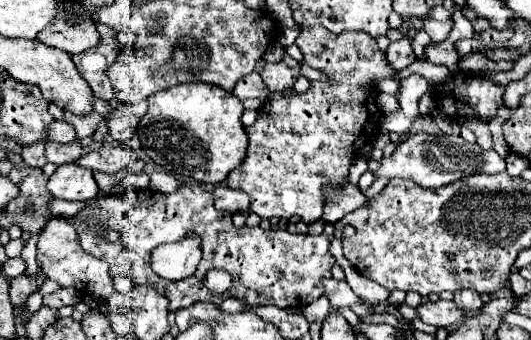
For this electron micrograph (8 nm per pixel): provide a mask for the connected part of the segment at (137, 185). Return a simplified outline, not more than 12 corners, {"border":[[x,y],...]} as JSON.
{"border":[[148,173],[128,175],[130,189],[150,189]]}

